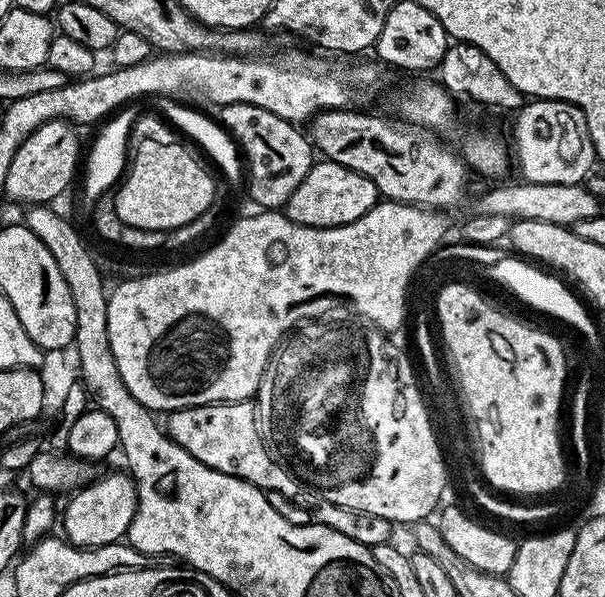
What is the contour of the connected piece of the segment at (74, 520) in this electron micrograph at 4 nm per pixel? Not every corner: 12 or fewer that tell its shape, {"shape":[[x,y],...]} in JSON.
{"shape":[[99,476],[60,514],[70,544],[95,549],[125,538],[138,487]]}

